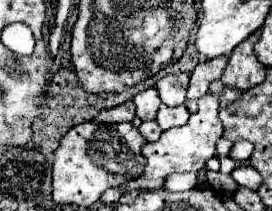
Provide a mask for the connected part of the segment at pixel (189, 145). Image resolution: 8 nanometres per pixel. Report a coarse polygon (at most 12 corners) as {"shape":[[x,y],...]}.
{"shape":[[217,95],[199,99],[183,127],[143,145],[141,177],[123,187],[159,189],[165,177],[203,169],[223,125]]}

